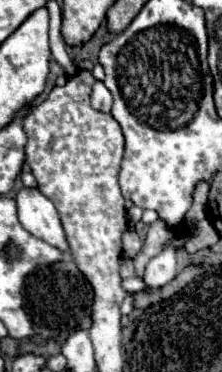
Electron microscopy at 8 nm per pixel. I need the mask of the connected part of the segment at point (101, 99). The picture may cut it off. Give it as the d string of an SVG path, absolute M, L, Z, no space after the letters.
M102 81L94 83L94 89L92 89L92 107L98 109L98 111L104 111L104 113L110 113L110 109L112 109L112 95L110 95L108 87Z

